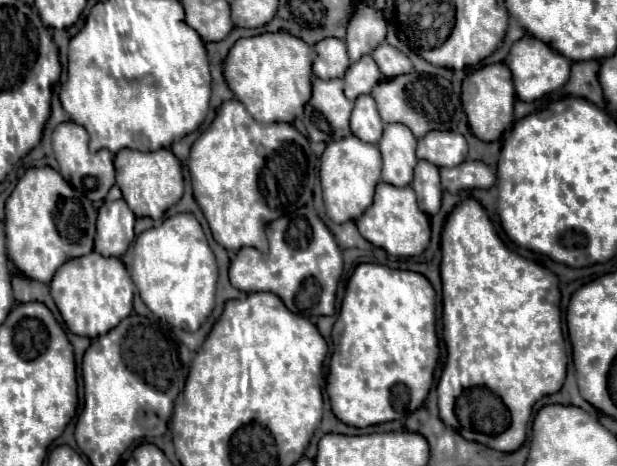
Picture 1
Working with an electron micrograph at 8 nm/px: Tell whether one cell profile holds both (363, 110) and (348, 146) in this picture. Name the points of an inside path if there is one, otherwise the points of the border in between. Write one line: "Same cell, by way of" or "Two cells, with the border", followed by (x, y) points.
Two cells, with the border (351, 133), (354, 134), (354, 136), (358, 136), (358, 138), (360, 140), (363, 140), (364, 142), (369, 142), (370, 144), (377, 144)

